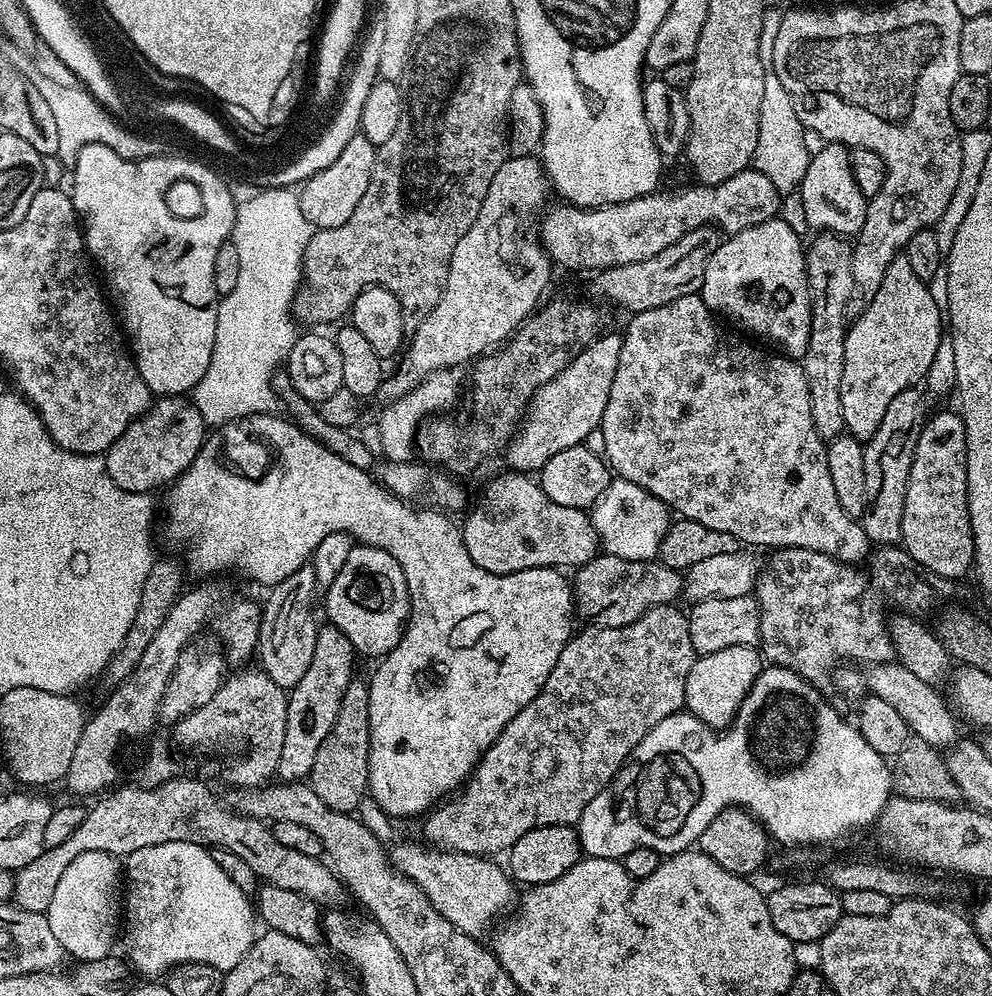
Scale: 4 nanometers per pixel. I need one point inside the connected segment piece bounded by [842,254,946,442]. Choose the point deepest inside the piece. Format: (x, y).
(889, 347)

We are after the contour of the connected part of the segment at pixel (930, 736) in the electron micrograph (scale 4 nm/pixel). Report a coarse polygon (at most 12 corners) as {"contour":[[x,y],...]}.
{"contour":[[899,662],[871,665],[868,692],[915,739],[956,743],[953,709]]}

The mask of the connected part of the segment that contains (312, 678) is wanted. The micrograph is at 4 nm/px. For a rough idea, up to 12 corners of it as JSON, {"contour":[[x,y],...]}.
{"contour":[[319,629],[290,690],[276,776],[304,782],[354,679],[342,630]]}

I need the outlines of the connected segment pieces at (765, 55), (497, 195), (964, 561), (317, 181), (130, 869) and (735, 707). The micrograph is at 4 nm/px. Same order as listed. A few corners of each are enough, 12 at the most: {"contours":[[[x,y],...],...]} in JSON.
{"contours":[[[767,5],[759,53],[766,74],[751,165],[782,194],[811,160],[806,129],[773,71],[784,12]],[[509,155],[458,238],[438,306],[380,383],[503,345],[554,265],[534,221],[550,196],[535,155]],[[933,411],[900,539],[933,577],[973,571],[966,426]],[[350,138],[333,163],[303,182],[302,214],[313,229],[354,214],[377,145]],[[194,842],[122,872],[123,955],[144,978],[226,974],[258,935],[249,893]],[[753,646],[697,656],[684,708],[723,730],[761,671]]]}

